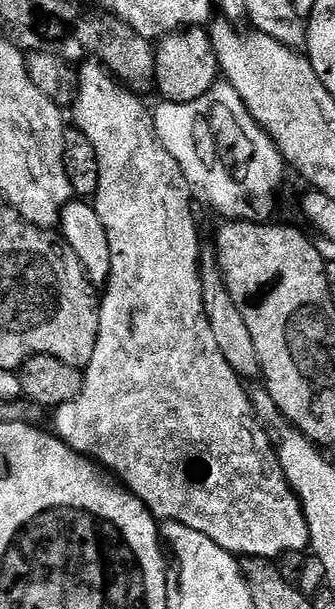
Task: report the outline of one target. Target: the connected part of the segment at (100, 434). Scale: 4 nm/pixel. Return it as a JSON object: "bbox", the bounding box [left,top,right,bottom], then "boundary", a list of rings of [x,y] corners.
{"bbox":[52,59,310,559],"boundary":[[[90,59],[80,66],[77,73],[77,99],[71,106],[72,124],[87,139],[91,139],[91,147],[95,147],[95,155],[99,155],[99,187],[95,198],[95,208],[103,223],[103,231],[107,231],[107,243],[111,243],[111,271],[109,280],[103,289],[99,301],[99,335],[95,343],[95,355],[91,355],[91,363],[83,372],[85,382],[81,394],[71,403],[63,403],[52,410],[52,432],[61,438],[82,457],[104,467],[120,484],[131,490],[148,507],[158,522],[174,521],[183,523],[183,527],[191,527],[191,531],[199,531],[207,535],[219,547],[238,558],[263,557],[280,559],[287,553],[305,553],[310,548],[309,528],[305,512],[301,509],[301,501],[293,493],[287,483],[283,467],[277,458],[275,441],[272,436],[264,433],[250,397],[243,386],[242,378],[238,377],[232,367],[223,359],[223,351],[219,351],[219,343],[215,343],[215,335],[211,331],[211,323],[207,323],[207,311],[203,309],[203,283],[201,282],[201,251],[203,242],[197,234],[197,221],[193,218],[195,200],[193,192],[180,169],[179,163],[164,149],[157,139],[154,129],[154,114],[150,106],[144,105],[138,94],[125,88],[104,65]]]}

